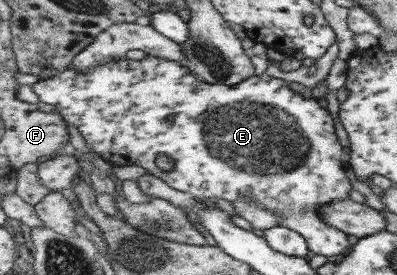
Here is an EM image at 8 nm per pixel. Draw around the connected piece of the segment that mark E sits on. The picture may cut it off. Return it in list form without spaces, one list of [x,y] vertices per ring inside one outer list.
[[[146,55],[142,61],[132,59],[118,60],[114,63],[106,63],[88,71],[76,71],[70,67],[56,77],[50,79],[40,79],[32,86],[32,90],[40,101],[54,105],[54,111],[60,113],[63,119],[66,119],[70,125],[75,126],[85,141],[91,145],[92,149],[102,156],[112,165],[139,165],[146,169],[146,173],[154,174],[156,177],[168,182],[170,186],[192,194],[200,201],[222,198],[231,203],[236,202],[238,198],[252,198],[254,202],[262,204],[264,208],[276,212],[281,217],[280,227],[288,227],[301,233],[309,243],[309,249],[316,255],[332,257],[334,255],[346,254],[352,248],[348,235],[344,231],[339,231],[333,225],[323,221],[318,215],[318,210],[322,204],[328,204],[334,200],[346,200],[352,188],[352,183],[344,171],[341,159],[346,157],[342,151],[342,145],[336,137],[336,127],[326,108],[320,107],[320,103],[315,98],[306,99],[305,96],[293,90],[290,83],[285,79],[273,77],[268,73],[262,73],[246,79],[238,85],[224,85],[222,83],[206,83],[198,78],[188,66],[178,63],[178,61],[168,61],[162,57]]]

